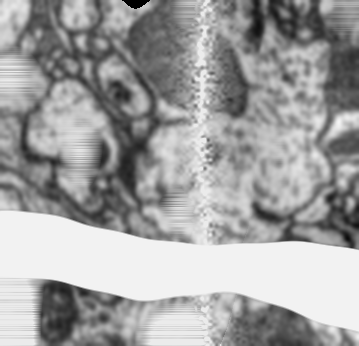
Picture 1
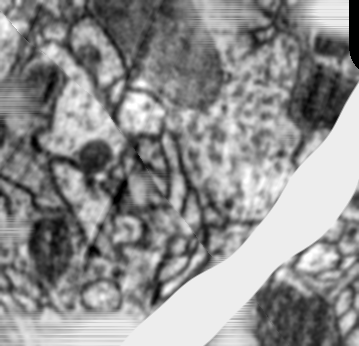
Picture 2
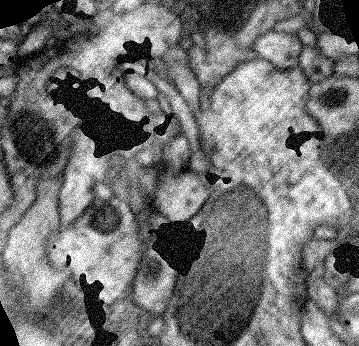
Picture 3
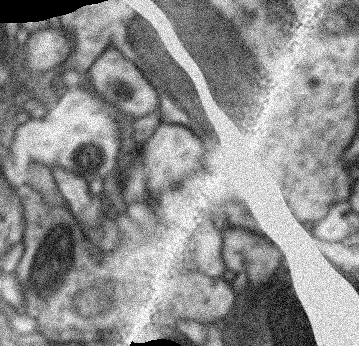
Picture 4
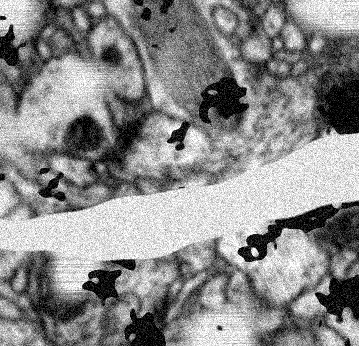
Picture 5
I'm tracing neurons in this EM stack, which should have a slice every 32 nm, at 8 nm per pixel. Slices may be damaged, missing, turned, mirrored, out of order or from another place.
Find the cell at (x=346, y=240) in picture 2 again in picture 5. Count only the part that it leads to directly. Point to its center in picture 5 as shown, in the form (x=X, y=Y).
(x=340, y=262)

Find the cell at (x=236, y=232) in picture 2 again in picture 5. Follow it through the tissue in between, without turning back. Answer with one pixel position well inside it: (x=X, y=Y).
(x=258, y=317)

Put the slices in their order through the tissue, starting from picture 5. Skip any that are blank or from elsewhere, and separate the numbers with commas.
5, 1, 4, 3, 2

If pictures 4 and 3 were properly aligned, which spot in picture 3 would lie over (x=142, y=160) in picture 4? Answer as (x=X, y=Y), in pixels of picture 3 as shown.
(x=154, y=199)

